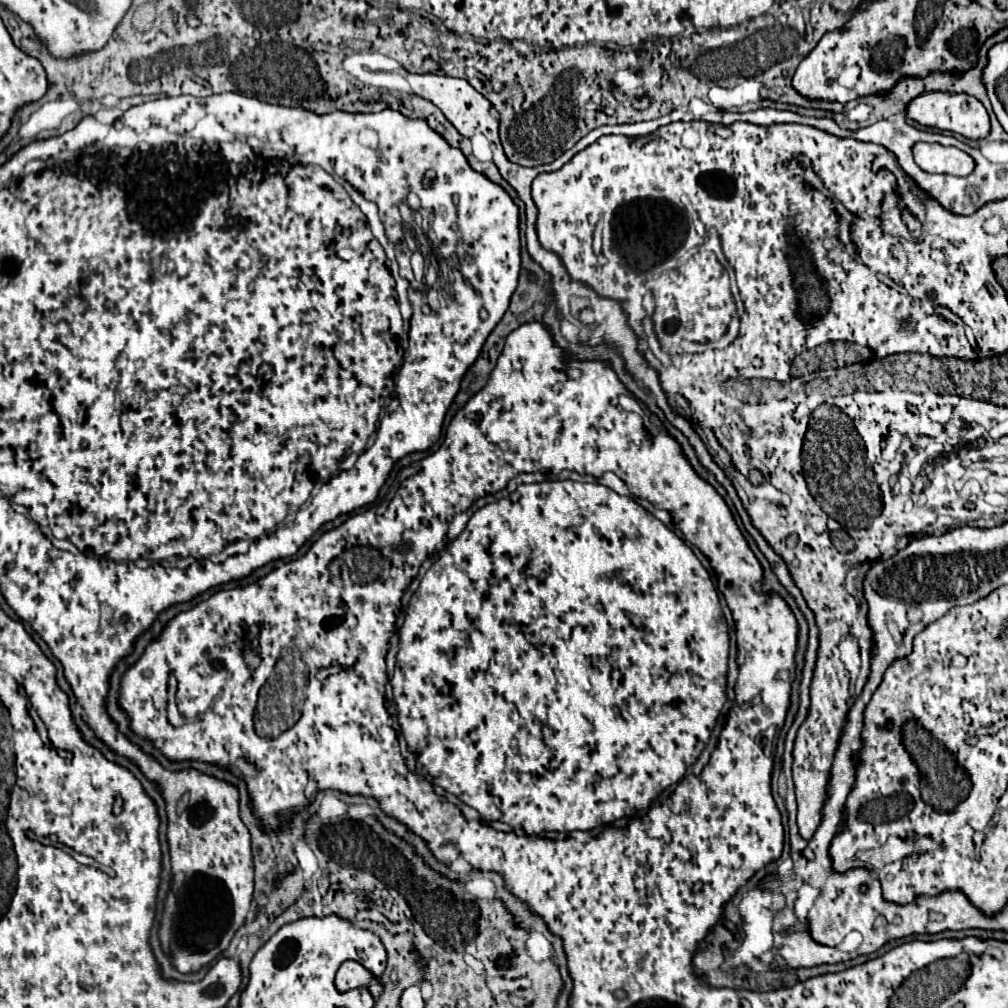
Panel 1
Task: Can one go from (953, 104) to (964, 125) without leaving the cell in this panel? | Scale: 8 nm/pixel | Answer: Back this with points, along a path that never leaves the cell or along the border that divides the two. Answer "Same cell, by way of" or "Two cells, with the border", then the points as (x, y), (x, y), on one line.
Same cell, by way of (957, 115)

